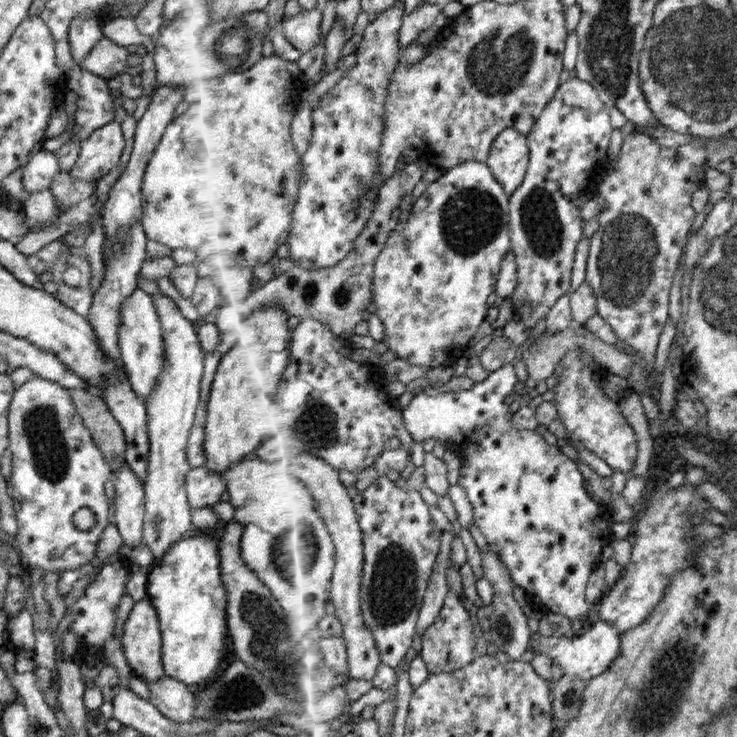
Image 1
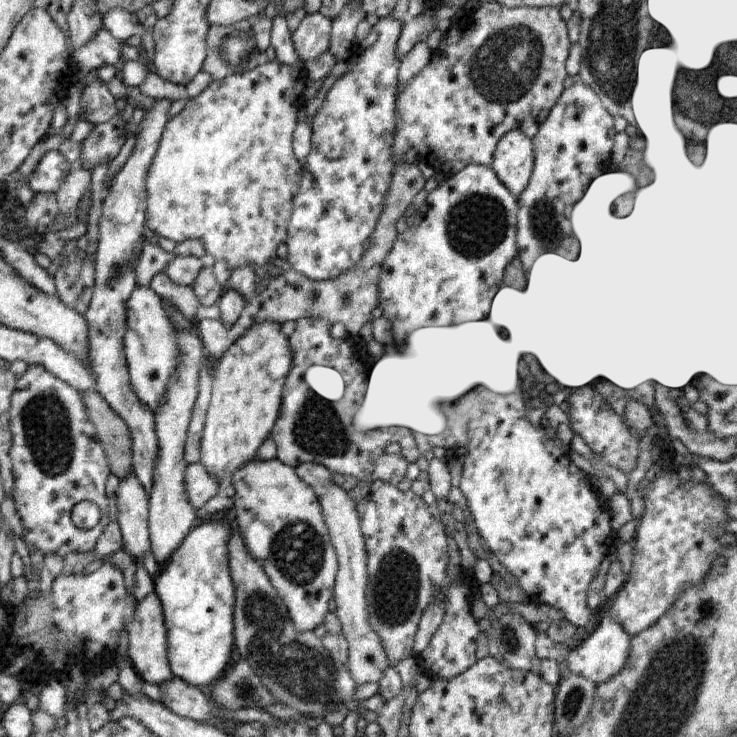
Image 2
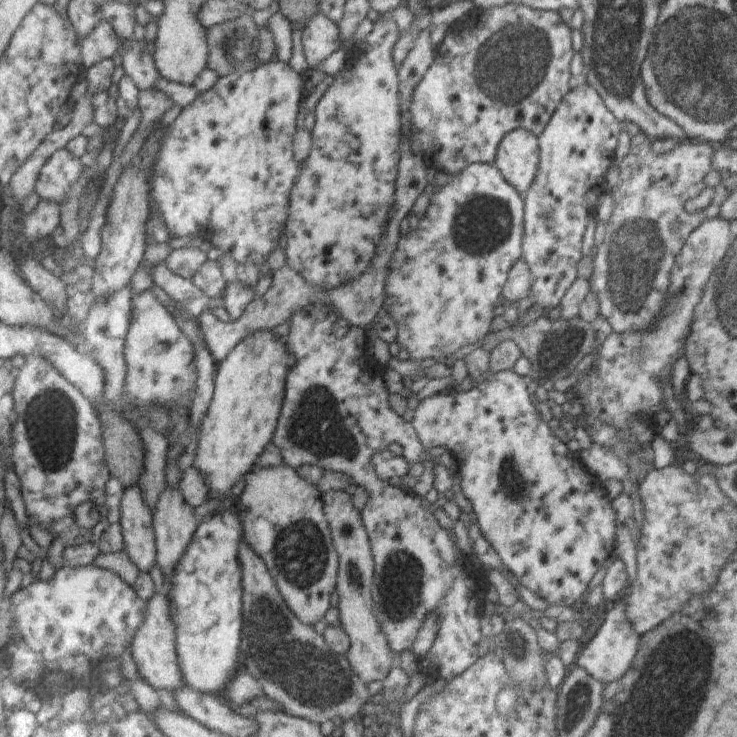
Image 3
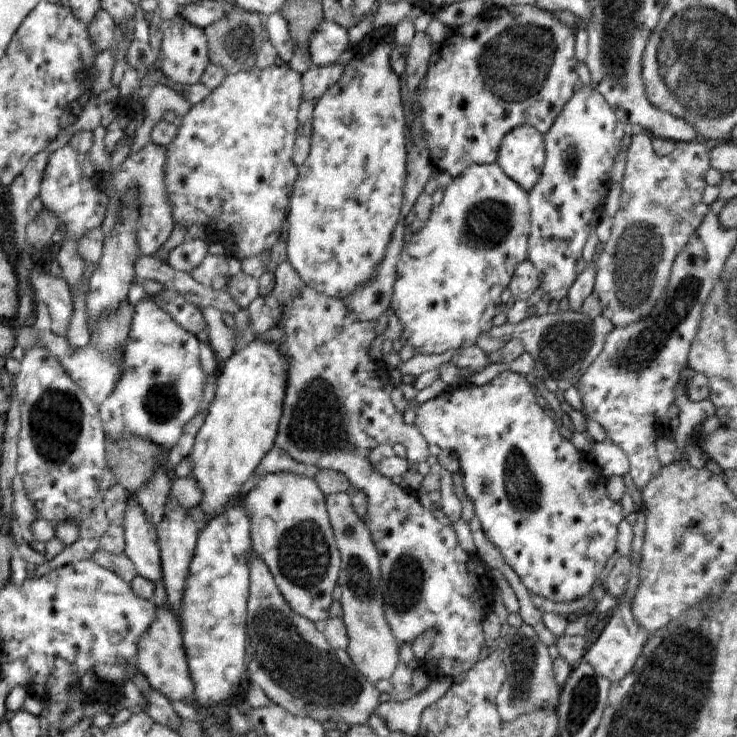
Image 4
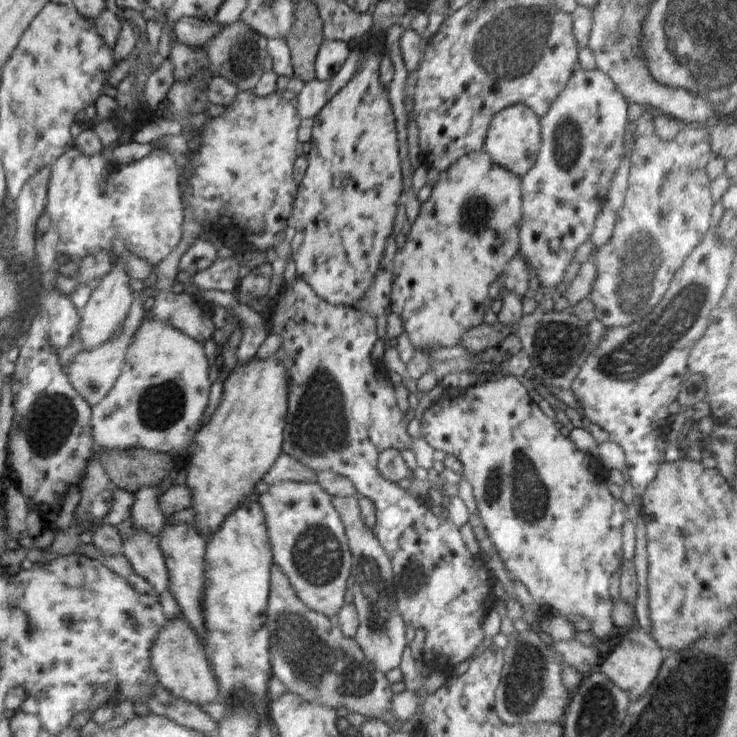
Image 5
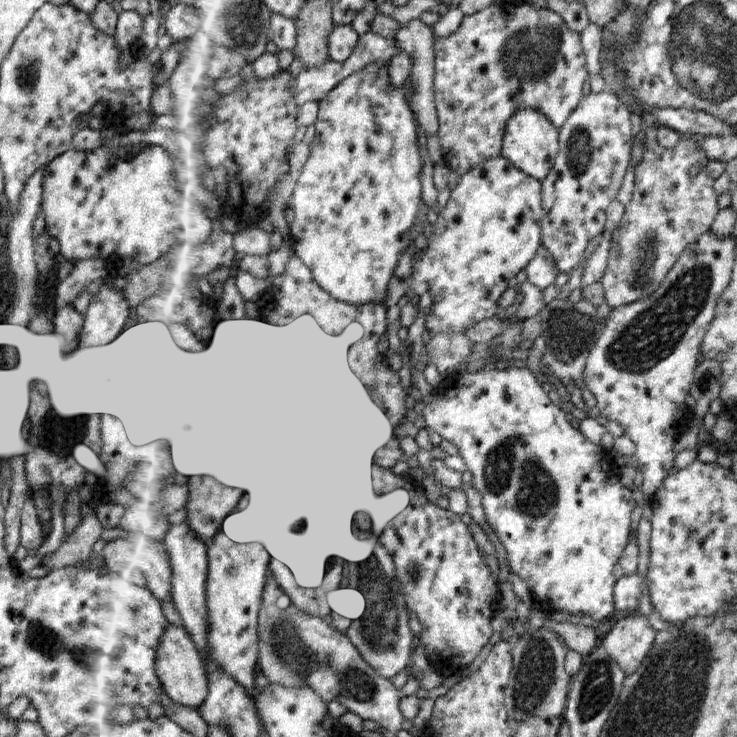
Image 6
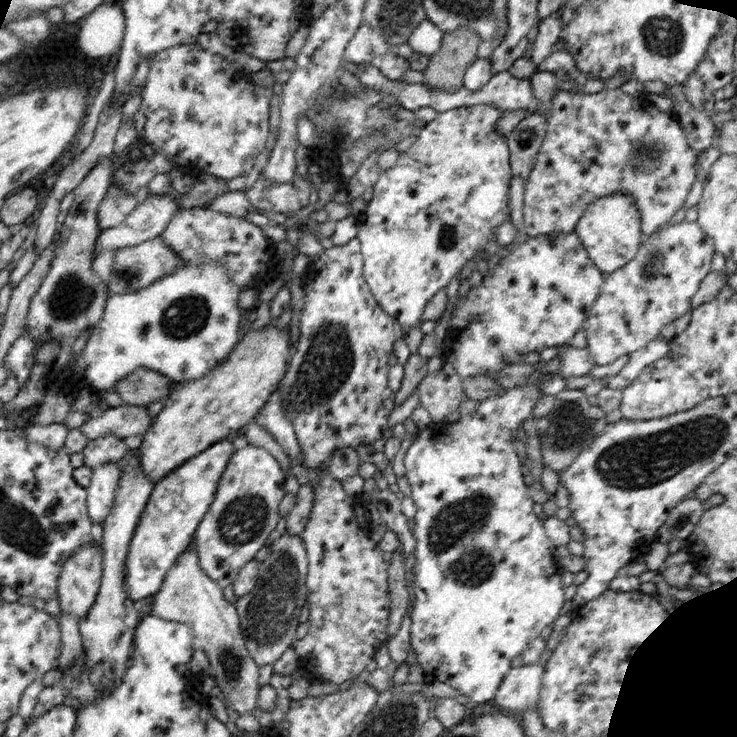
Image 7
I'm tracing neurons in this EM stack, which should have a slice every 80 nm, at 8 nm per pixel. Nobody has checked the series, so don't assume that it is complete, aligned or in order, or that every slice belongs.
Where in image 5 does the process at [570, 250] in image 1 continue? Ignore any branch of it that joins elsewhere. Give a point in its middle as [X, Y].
[582, 140]

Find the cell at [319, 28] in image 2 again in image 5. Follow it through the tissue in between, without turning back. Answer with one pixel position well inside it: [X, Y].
[331, 57]

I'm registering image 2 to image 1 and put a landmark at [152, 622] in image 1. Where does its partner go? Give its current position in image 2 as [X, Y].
[151, 617]

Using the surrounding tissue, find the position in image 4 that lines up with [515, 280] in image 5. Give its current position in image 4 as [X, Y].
[530, 282]

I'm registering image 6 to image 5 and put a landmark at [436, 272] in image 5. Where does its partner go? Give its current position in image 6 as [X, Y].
[452, 270]

